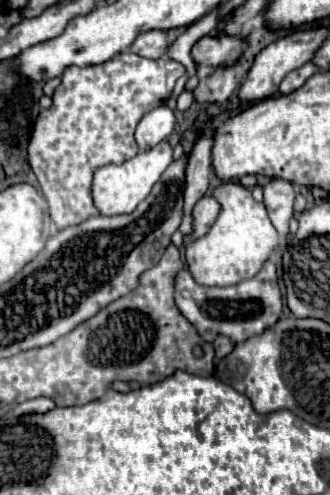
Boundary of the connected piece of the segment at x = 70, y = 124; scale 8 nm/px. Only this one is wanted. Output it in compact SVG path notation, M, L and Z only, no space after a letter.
M131 51L117 53L113 59L101 65L89 65L89 67L71 65L71 69L65 69L61 77L61 85L53 93L53 105L41 111L37 117L35 131L29 141L29 157L27 157L33 173L39 179L43 195L47 197L51 221L55 223L57 229L79 225L85 219L99 215L91 197L93 173L103 165L109 163L119 165L139 153L133 137L137 123L145 113L163 105L169 99L175 81L183 75L185 75L185 67L169 57L145 59Z

